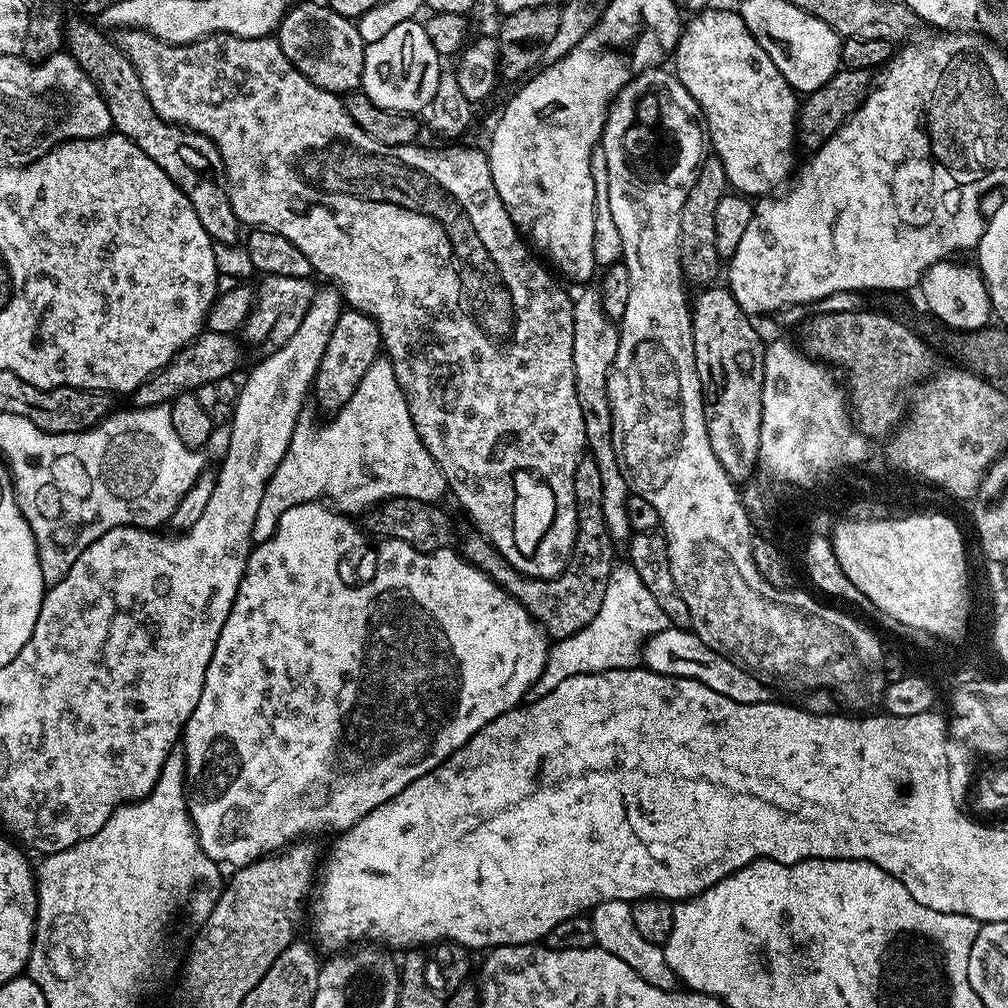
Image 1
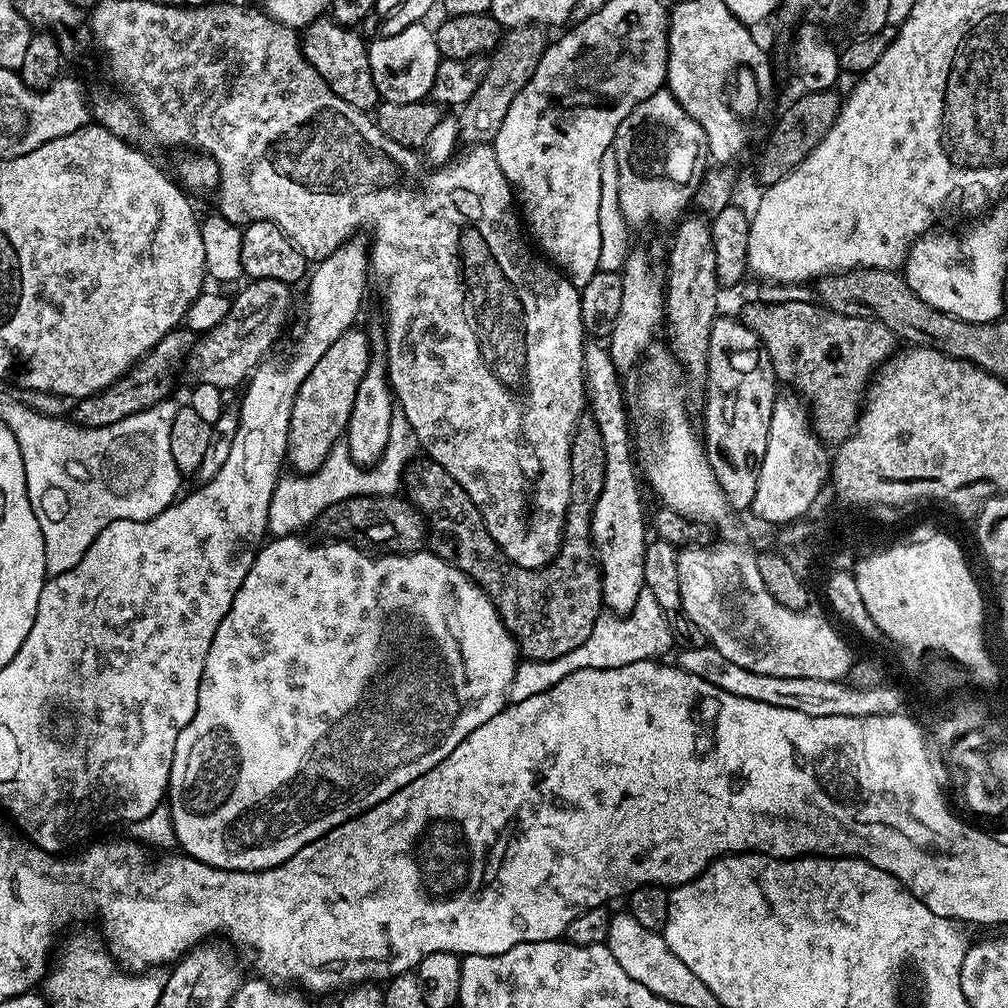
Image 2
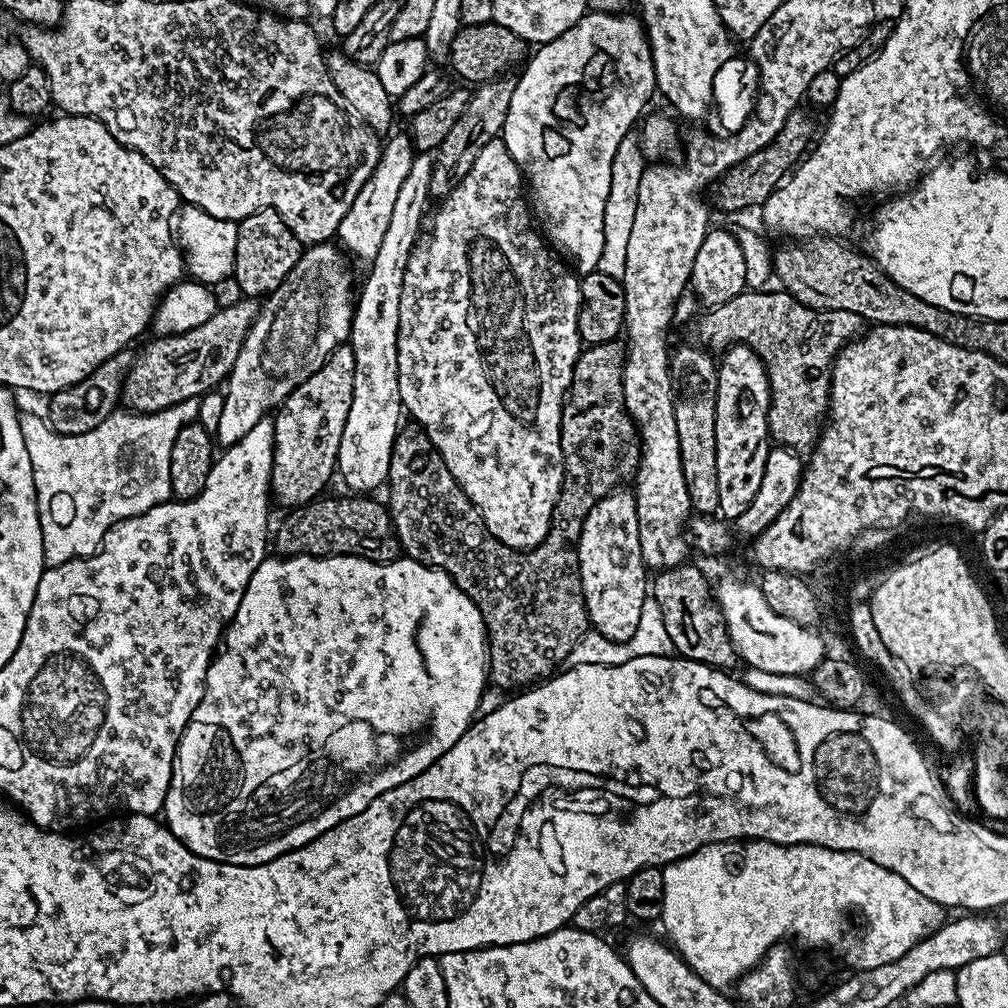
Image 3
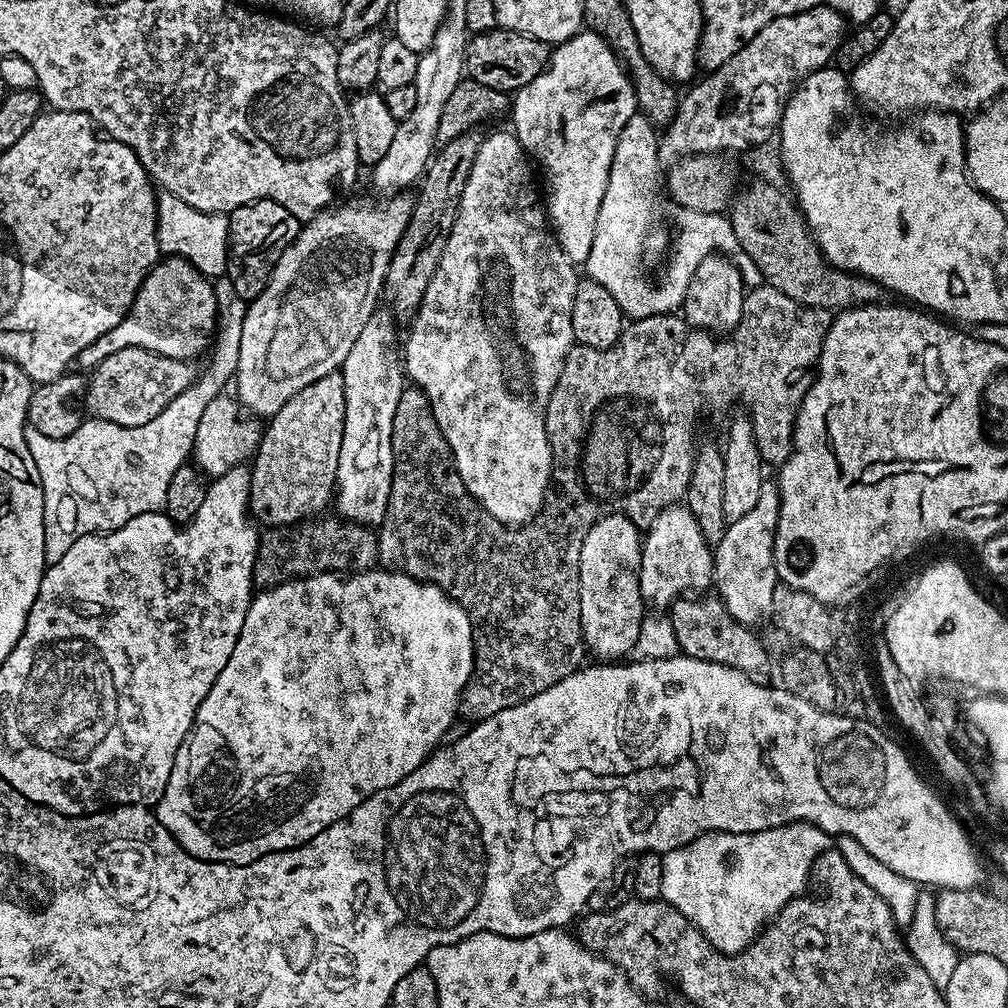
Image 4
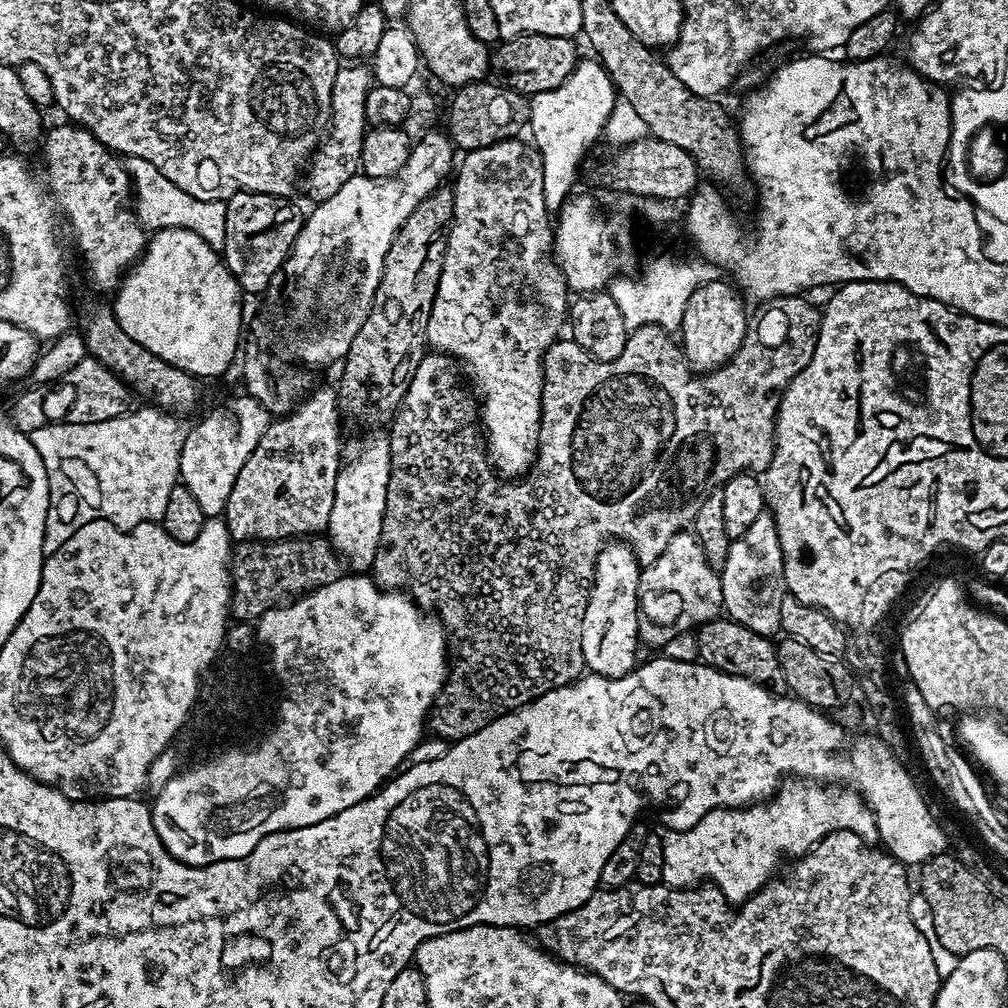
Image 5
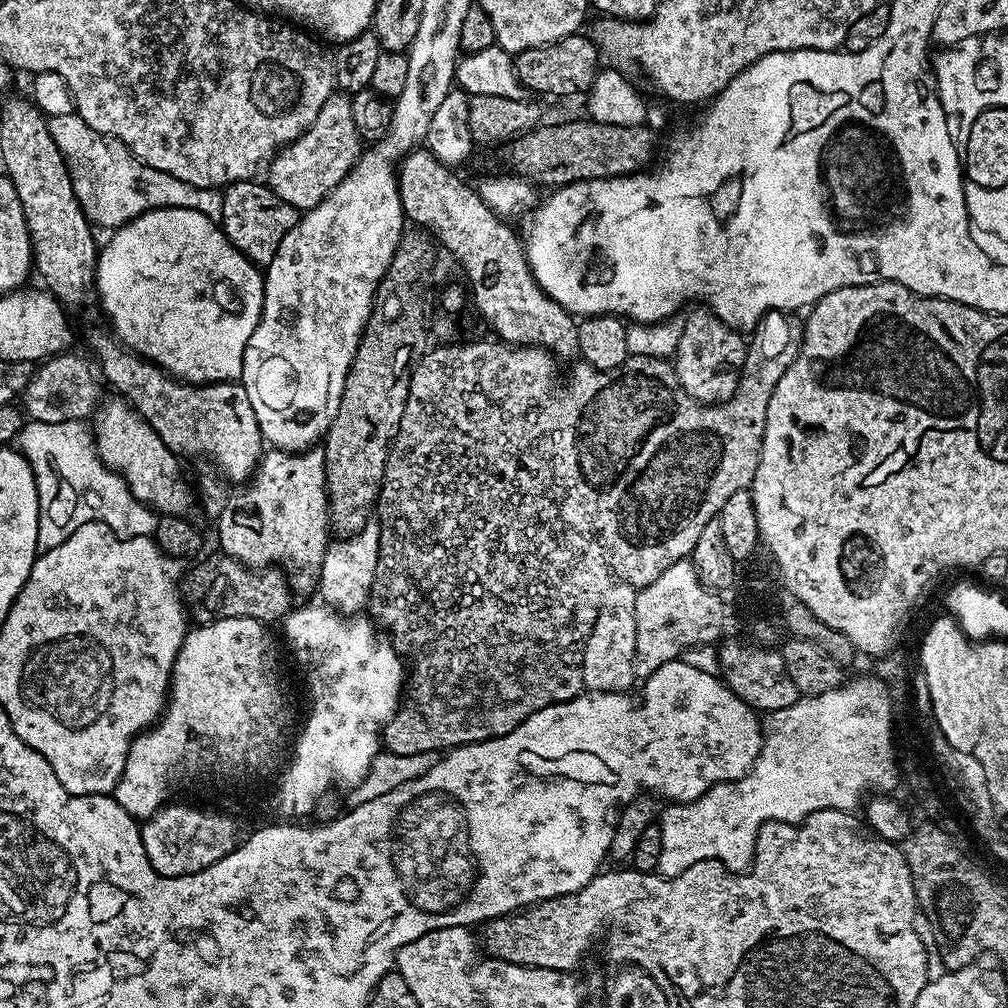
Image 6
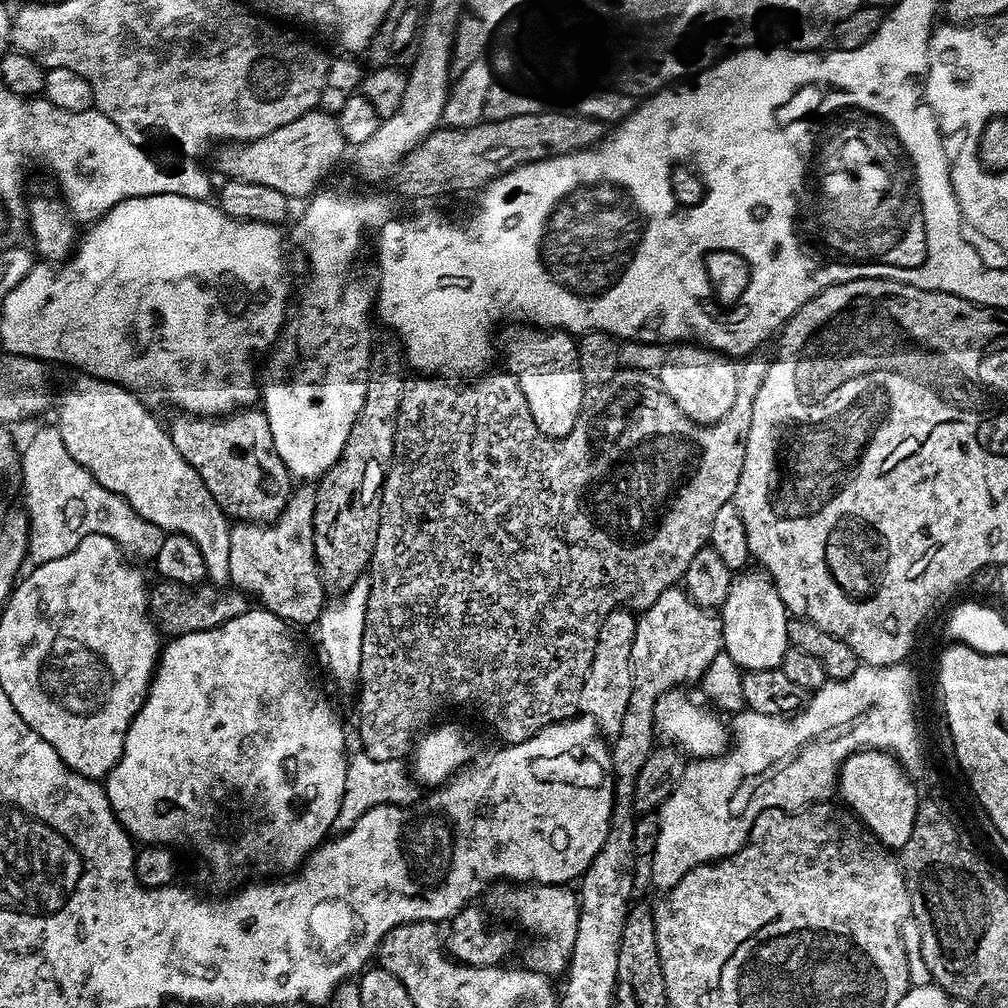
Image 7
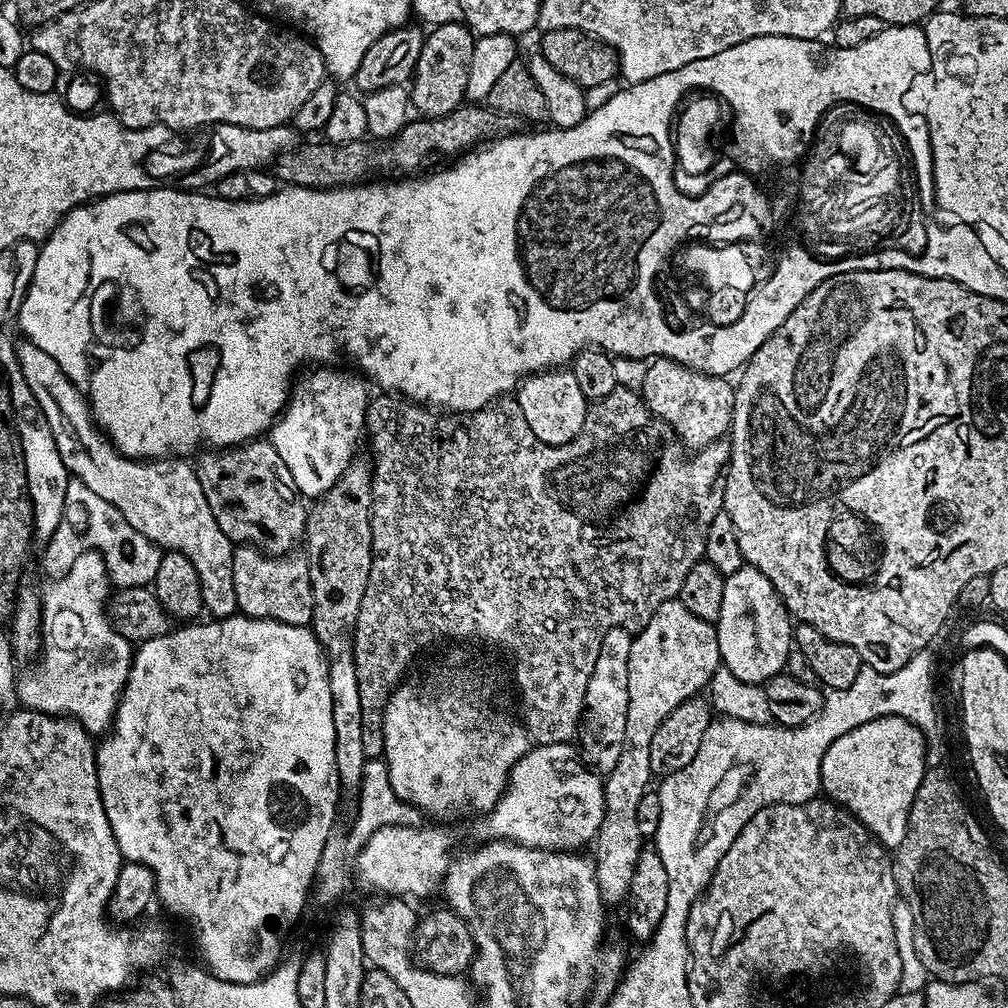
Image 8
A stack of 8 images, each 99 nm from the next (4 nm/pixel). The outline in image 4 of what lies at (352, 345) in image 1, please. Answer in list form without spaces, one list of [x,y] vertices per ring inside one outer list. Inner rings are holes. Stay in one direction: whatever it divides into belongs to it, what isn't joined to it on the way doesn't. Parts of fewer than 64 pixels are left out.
[[[334,371],[326,374],[326,378],[318,378],[318,382],[310,382],[306,390],[298,390],[298,394],[294,394],[294,398],[290,398],[290,402],[286,402],[286,406],[267,421],[260,444],[250,460],[252,477],[248,511],[261,525],[297,524],[299,520],[321,515],[327,509],[324,507],[333,503],[345,414],[344,377],[339,371]]]

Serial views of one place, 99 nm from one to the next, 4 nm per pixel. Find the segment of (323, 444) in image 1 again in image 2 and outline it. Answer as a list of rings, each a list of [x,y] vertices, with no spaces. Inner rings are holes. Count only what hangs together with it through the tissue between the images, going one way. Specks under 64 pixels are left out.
[[[403,414],[393,415],[390,438],[383,456],[371,466],[361,466],[350,458],[347,447],[337,446],[317,472],[284,474],[276,482],[270,498],[268,532],[273,537],[299,533],[307,524],[315,525],[319,516],[330,506],[352,496],[390,496],[401,491],[408,465],[418,456],[416,435]]]

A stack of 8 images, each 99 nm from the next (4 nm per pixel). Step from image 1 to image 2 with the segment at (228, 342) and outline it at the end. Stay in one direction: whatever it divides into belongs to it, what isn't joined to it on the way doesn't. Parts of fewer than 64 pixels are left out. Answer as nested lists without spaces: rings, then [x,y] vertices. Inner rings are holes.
[[[187,326],[173,328],[125,376],[118,378],[101,392],[79,397],[75,401],[76,409],[73,410],[71,419],[82,428],[101,428],[114,422],[122,422],[122,418],[130,418],[130,414],[150,410],[150,406],[169,399],[173,395],[172,387],[176,384],[176,375],[181,375],[197,339],[197,333]]]

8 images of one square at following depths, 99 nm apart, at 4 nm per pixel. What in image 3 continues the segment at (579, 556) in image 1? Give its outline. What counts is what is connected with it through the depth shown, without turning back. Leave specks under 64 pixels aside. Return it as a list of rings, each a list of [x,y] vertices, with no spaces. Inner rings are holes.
[[[620,342],[594,344],[581,351],[574,366],[572,385],[568,387],[560,423],[560,441],[564,451],[564,481],[560,487],[560,499],[554,506],[552,525],[546,538],[529,551],[518,552],[507,548],[488,533],[488,527],[484,525],[484,519],[472,504],[472,499],[458,486],[454,474],[446,470],[442,454],[438,454],[423,428],[404,426],[397,435],[386,481],[386,507],[392,513],[392,525],[401,553],[409,560],[441,568],[472,599],[474,606],[478,606],[488,631],[490,680],[501,690],[520,690],[553,675],[567,661],[570,650],[586,631],[588,611],[584,605],[578,566],[582,526],[586,522],[586,514],[590,514],[602,497],[617,491],[623,480],[633,479],[638,463],[636,425],[624,408],[625,353],[625,345]]]

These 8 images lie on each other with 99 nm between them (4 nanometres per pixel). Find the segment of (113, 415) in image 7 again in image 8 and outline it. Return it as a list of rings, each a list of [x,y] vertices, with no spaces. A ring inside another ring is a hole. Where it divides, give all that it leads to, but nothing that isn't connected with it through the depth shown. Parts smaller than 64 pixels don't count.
[[[21,339],[16,344],[16,353],[22,378],[26,378],[26,386],[30,386],[34,398],[38,398],[42,406],[42,414],[46,414],[46,422],[50,422],[54,446],[58,446],[58,455],[69,477],[80,480],[87,489],[94,490],[98,498],[110,502],[110,506],[114,506],[114,510],[118,510],[122,518],[138,530],[138,534],[162,550],[190,558],[202,582],[202,602],[209,617],[237,615],[232,577],[234,545],[226,534],[222,534],[218,522],[214,522],[210,502],[206,502],[206,494],[202,494],[195,467],[180,458],[147,461],[122,456],[103,431],[96,427],[88,401],[80,395],[70,378],[62,374],[62,366],[58,366],[46,350],[38,350],[38,346]]]

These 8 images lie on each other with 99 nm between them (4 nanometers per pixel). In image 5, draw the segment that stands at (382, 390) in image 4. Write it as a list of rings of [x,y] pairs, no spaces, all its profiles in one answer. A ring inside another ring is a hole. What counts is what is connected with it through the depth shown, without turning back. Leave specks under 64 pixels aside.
[[[384,430],[371,432],[374,433],[343,445],[340,473],[334,486],[334,507],[330,509],[330,522],[326,529],[332,547],[356,574],[367,573],[378,554],[386,514],[386,490],[392,469],[389,433]]]

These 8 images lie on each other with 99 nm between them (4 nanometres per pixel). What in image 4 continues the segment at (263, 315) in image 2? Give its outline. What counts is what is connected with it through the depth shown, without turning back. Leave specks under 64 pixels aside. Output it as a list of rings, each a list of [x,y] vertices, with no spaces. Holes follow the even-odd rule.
[[[142,347],[124,348],[104,358],[89,375],[85,395],[85,411],[93,419],[114,422],[118,426],[143,429],[178,396],[199,379],[199,367],[191,360],[168,358]]]

